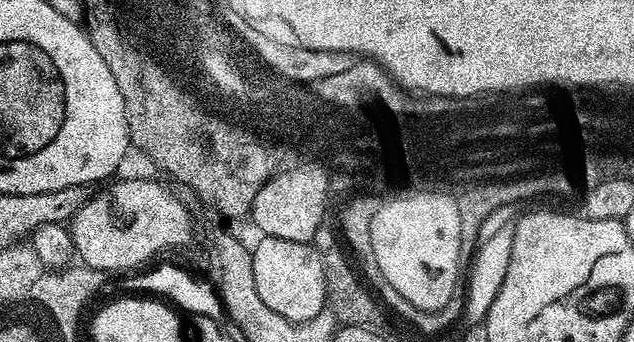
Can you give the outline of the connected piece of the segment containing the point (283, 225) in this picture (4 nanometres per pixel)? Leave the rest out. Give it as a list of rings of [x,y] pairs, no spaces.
[[[289,167],[280,173],[275,173],[271,180],[255,195],[255,203],[251,210],[251,218],[261,228],[260,232],[275,239],[291,239],[295,243],[309,243],[317,236],[317,229],[326,220],[325,200],[329,197],[330,174],[322,169],[299,169]]]

